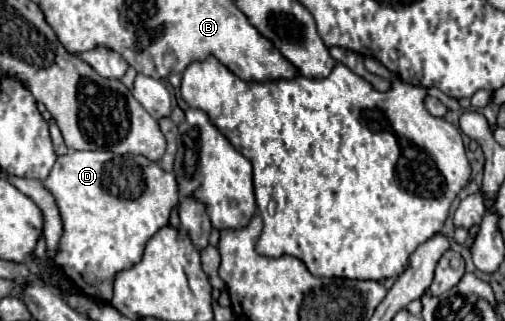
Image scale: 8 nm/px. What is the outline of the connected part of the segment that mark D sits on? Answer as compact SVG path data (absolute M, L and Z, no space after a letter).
M109 150L67 152L65 156L59 156L43 186L55 194L63 218L63 234L53 262L63 268L81 290L87 290L93 298L103 302L109 302L113 296L113 276L141 260L147 240L169 224L169 214L179 202L177 182L171 172L165 172L157 162L149 162L145 156L121 156Z

